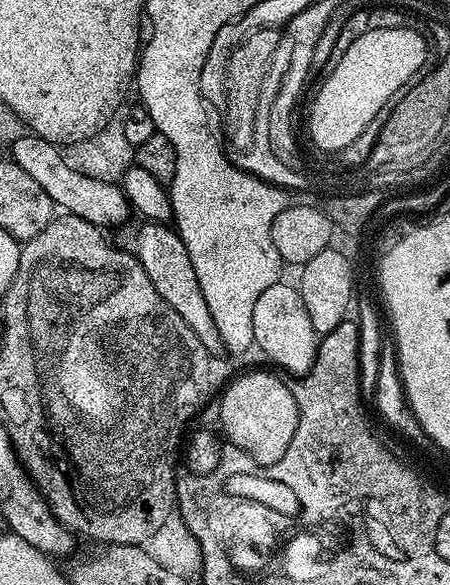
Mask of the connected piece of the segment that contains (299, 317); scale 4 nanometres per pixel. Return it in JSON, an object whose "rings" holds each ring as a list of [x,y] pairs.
{"rings":[[[281,281],[270,285],[258,301],[254,301],[254,337],[256,338],[255,346],[260,347],[260,351],[272,363],[277,363],[284,371],[289,371],[289,376],[303,377],[307,375],[308,370],[314,365],[316,356],[316,344],[318,336],[314,325],[310,325],[310,313],[306,313],[306,305],[302,305],[302,297],[295,286],[292,287],[287,281]]]}

